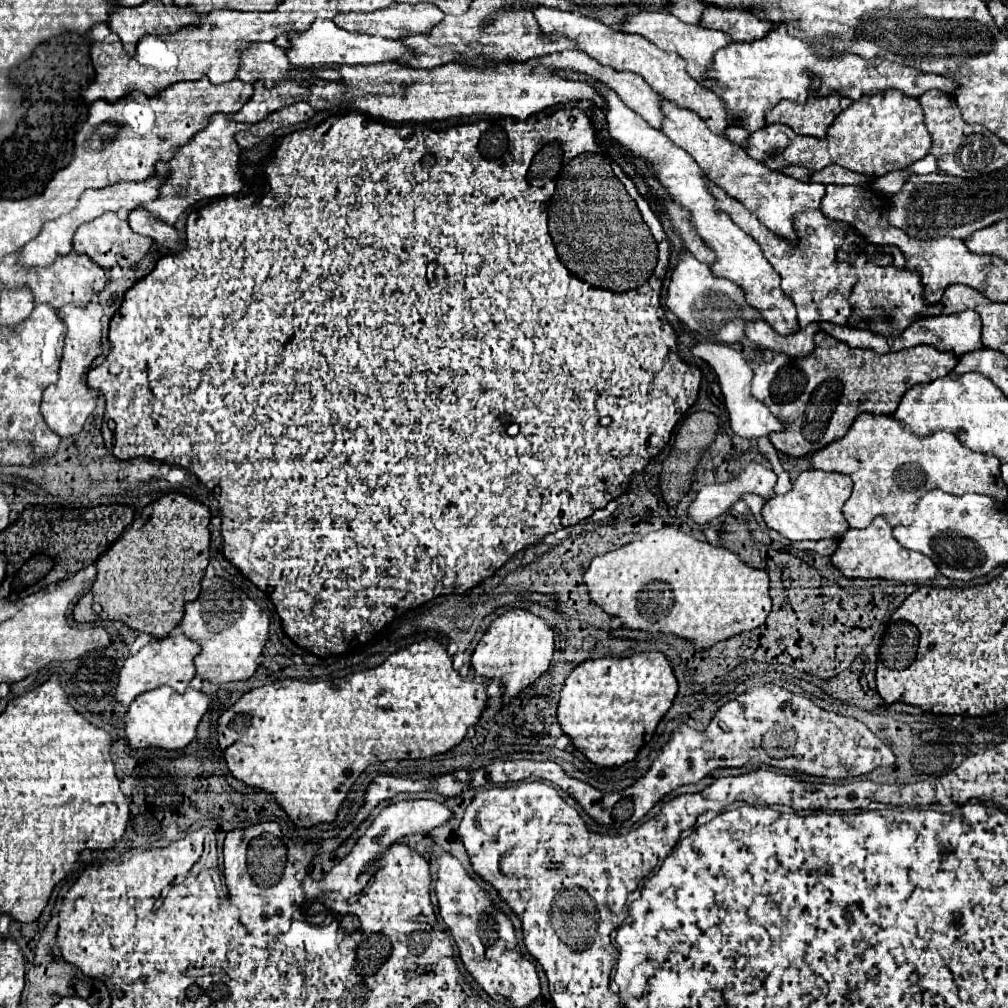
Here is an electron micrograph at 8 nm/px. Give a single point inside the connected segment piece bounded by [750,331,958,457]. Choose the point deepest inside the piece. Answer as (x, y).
(820, 396)

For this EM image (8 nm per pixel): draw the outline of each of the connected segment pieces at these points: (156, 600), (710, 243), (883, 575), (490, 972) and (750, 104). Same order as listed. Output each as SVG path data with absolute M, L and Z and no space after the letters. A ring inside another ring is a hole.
M182 493L162 495L158 501L146 505L134 523L122 533L118 543L114 543L98 561L98 577L92 589L74 607L74 619L80 623L114 619L130 625L136 631L150 633L156 639L170 633L184 615L184 603L194 601L200 591L200 581L210 561L210 509L190 499Z
M558 69L556 75L562 75L562 77L572 79L572 81L580 79L582 83L590 83L592 87L598 89L602 99L606 101L606 121L608 121L610 137L616 139L620 145L624 145L634 155L642 157L646 163L650 163L650 169L654 171L654 177L666 189L670 199L690 213L690 225L696 229L696 233L704 241L704 245L716 253L716 261L710 267L712 273L716 277L726 277L726 279L738 283L746 291L746 301L750 301L752 307L756 307L760 311L766 311L766 313L762 313L764 321L768 321L778 333L782 333L782 335L788 333L790 335L790 331L798 329L796 309L794 309L794 303L784 295L784 291L780 287L780 275L764 259L758 243L750 235L746 235L732 221L730 215L716 209L716 197L710 193L708 177L698 167L698 163L684 149L676 147L662 131L650 127L646 123L646 119L642 119L640 115L630 111L622 103L622 99L610 87L606 87L604 83L600 83L600 81L588 77L588 75L582 75L578 71L568 71L568 69Z
M876 517L870 527L866 529L850 529L838 543L838 549L832 555L832 563L846 575L846 577L880 577L880 579L894 579L900 583L906 581L928 581L934 579L938 569L930 557L920 555L918 551L904 549L892 535L892 527L886 517Z
M444 851L436 859L436 865L438 879L434 891L438 909L460 949L460 959L466 969L494 1001L512 1001L514 1007L530 1005L540 995L538 973L534 963L522 955L510 917L492 903L490 895L466 873L454 855Z
M778 25L766 39L754 41L754 43L730 43L728 47L720 49L714 55L714 63L708 71L710 79L716 79L718 85L708 83L706 87L718 93L726 101L728 109L728 123L740 125L748 131L762 129L764 115L768 107L774 107L780 99L806 103L810 95L816 97L828 97L832 93L838 93L842 97L848 97L852 101L858 101L860 95L874 95L884 93L888 89L902 91L906 97L922 97L930 89L938 89L942 93L952 95L956 91L956 83L938 77L934 73L924 73L914 67L906 65L894 65L890 61L882 59L862 59L856 53L850 51L838 51L834 49L834 39L798 39L786 33L786 25ZM828 51L828 57L822 57L822 53ZM820 79L820 85L812 89L812 83Z

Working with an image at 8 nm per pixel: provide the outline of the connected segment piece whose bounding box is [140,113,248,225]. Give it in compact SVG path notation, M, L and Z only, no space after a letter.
M222 113L212 115L204 129L200 129L186 145L174 149L174 157L170 161L156 163L154 175L164 175L160 195L150 203L140 205L140 209L144 209L146 213L150 213L156 219L162 219L164 223L174 225L178 215L186 207L194 205L196 201L238 193L242 189L242 179L240 179L240 171L238 171L240 147L234 143L234 135L246 127L248 127L246 123L232 121Z

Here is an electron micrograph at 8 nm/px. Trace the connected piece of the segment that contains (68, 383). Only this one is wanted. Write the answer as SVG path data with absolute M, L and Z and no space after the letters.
M90 303L88 307L62 307L58 317L66 323L66 343L64 355L60 361L60 379L58 383L46 387L42 397L42 415L46 425L58 433L60 437L78 435L84 427L84 421L94 411L96 405L96 391L86 385L86 373L92 367L92 361L100 355L102 345L102 307L98 303Z

